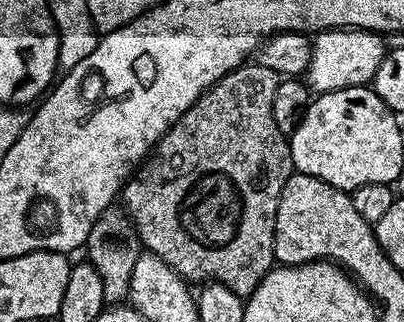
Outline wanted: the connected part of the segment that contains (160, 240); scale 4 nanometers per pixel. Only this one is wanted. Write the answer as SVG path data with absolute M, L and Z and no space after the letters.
M253 61L228 72L220 81L210 86L194 104L178 118L178 122L166 130L165 135L158 140L152 154L135 170L132 178L120 192L124 210L134 221L138 234L138 242L149 254L160 257L174 270L177 275L191 284L205 284L207 281L223 283L232 289L232 293L248 297L261 285L262 279L275 266L274 230L276 229L276 209L280 201L280 193L294 171L294 162L290 152L290 140L287 135L276 129L276 117L272 117L272 97L276 93L280 76L272 69L264 69Z

